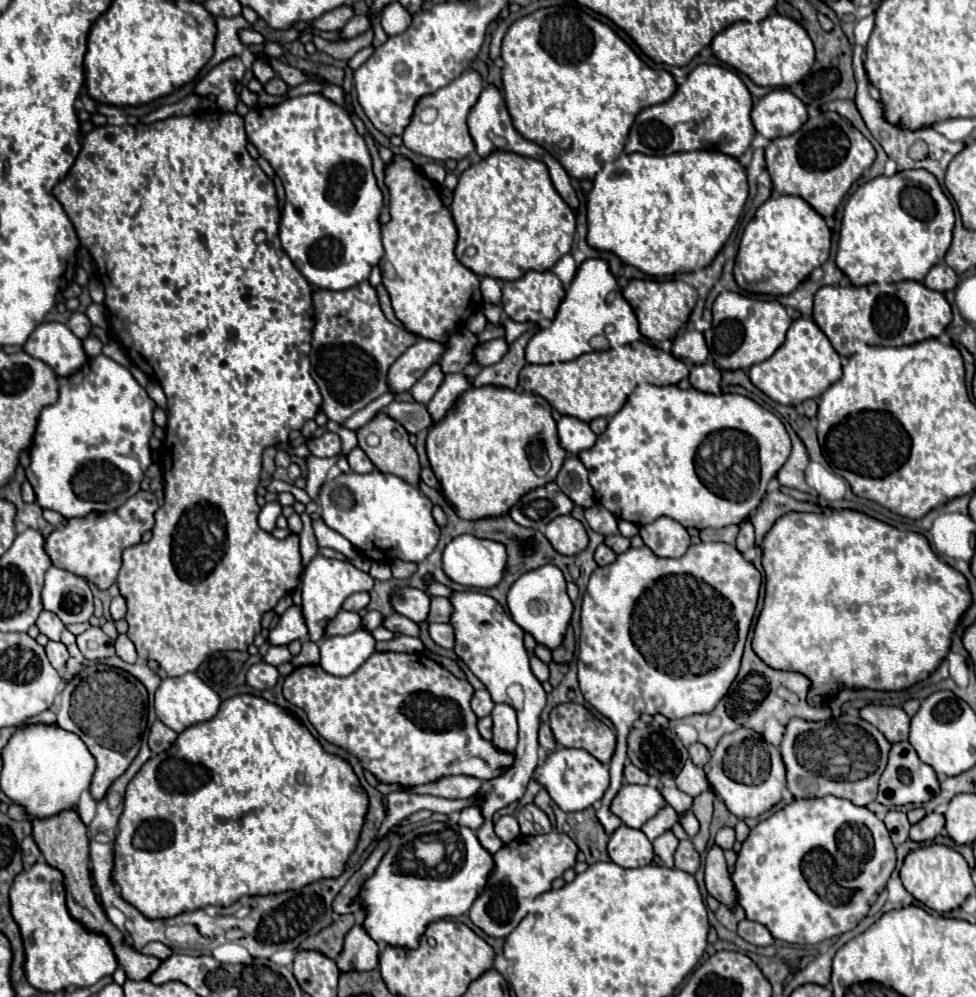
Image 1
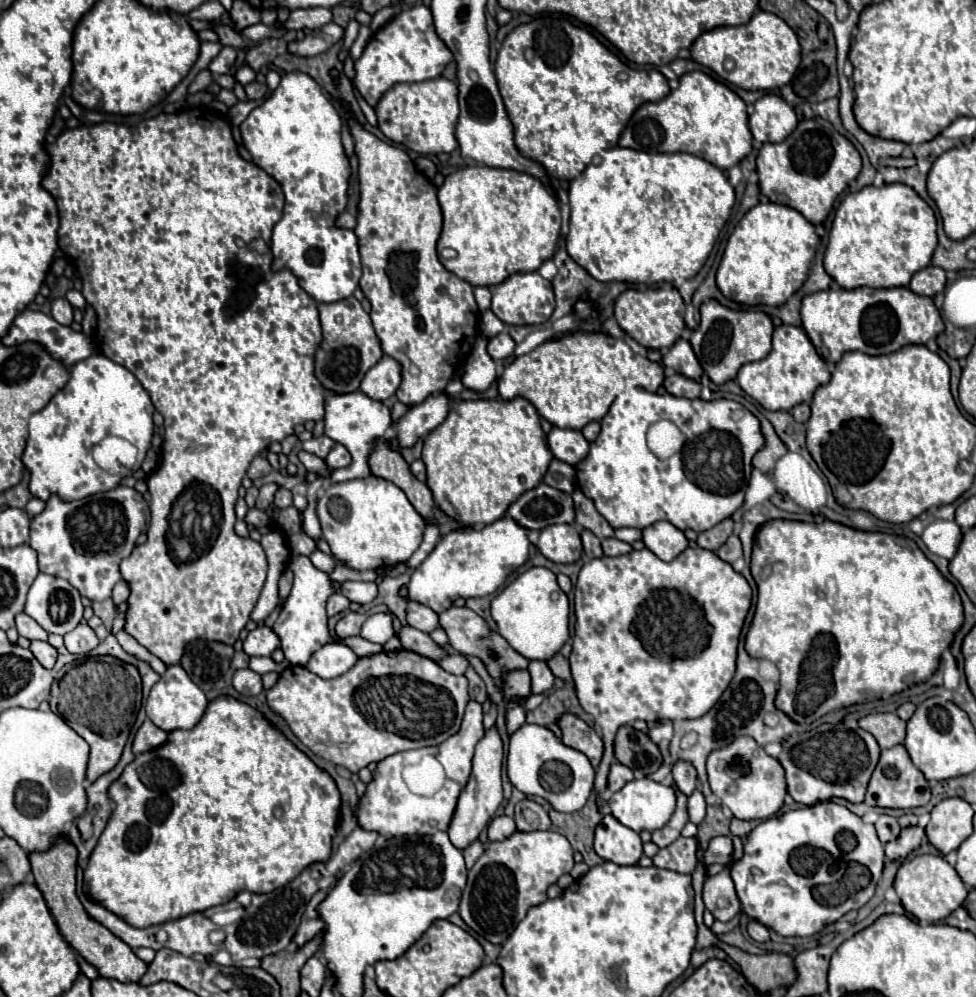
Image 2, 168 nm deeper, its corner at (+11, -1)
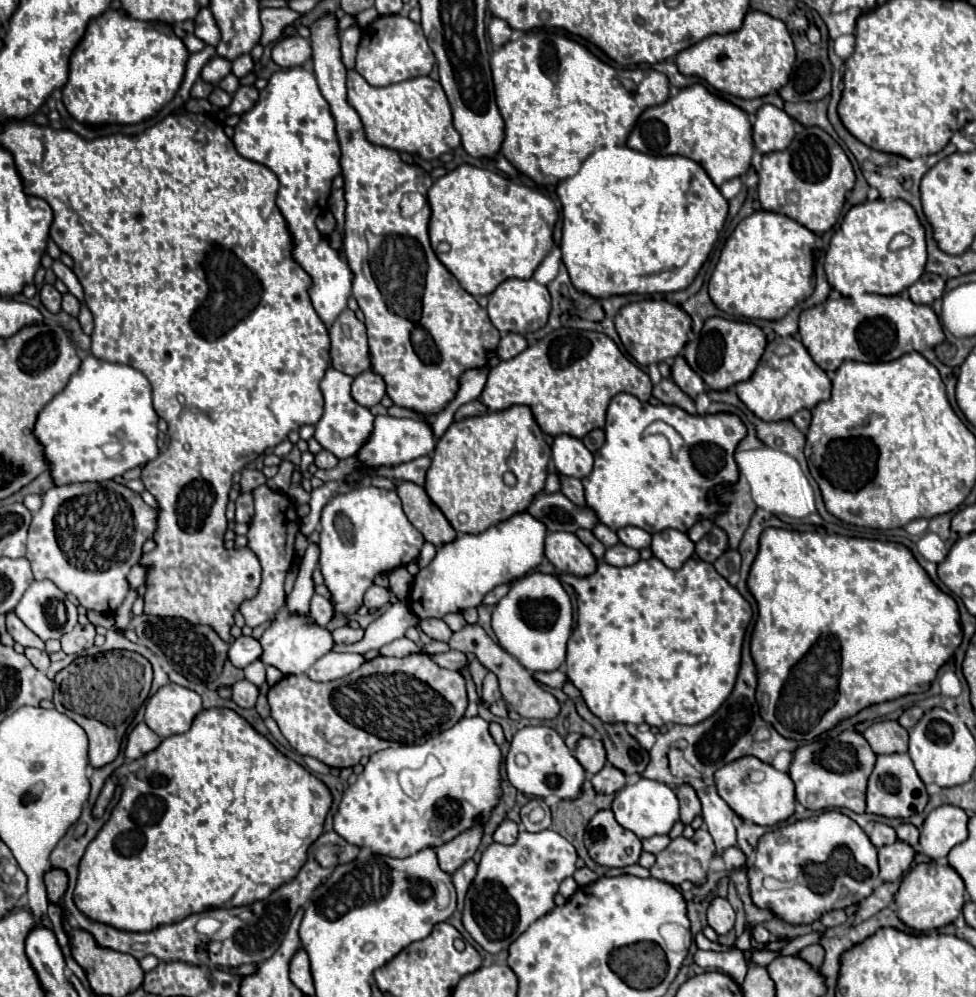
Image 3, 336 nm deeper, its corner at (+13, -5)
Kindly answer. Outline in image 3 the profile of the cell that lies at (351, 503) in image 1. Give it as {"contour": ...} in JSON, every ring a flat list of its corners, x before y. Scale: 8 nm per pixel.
{"contour":[[355,487,333,495,321,513,319,569,331,593,335,617,353,615,363,605,365,591,377,575,389,575,419,555,425,539,403,513,395,491,379,487]]}

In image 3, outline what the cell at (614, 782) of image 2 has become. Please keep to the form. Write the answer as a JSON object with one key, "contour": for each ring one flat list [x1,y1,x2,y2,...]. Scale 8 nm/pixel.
{"contour":[[607,763,599,773,593,775,591,783,597,793,617,793,619,789,625,787,625,775,611,763]]}

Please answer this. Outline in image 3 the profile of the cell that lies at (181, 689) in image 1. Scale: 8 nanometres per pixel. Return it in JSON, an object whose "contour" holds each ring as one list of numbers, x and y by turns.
{"contour":[[177,683,161,687,149,701,145,709,145,723,161,739,185,733,195,715,201,711,201,697]]}

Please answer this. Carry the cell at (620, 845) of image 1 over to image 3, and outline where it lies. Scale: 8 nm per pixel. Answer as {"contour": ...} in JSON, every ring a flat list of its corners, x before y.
{"contour":[[601,809,587,825,585,847,597,865,627,867,641,855,641,839,623,829,611,809]]}

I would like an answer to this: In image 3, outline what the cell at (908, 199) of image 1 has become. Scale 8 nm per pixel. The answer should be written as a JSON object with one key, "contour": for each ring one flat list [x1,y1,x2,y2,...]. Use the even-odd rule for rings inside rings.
{"contour":[[877,199,865,201,849,209,843,223,831,237,831,245,825,256,825,273,829,285,843,297,853,297,857,293,899,295,923,275,925,263,927,263,925,229,919,223,911,205,899,199,895,201],[897,233,911,235,913,245,899,251,889,251,887,245]]}

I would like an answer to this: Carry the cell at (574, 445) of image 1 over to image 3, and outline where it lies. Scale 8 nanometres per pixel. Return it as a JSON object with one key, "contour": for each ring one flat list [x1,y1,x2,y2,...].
{"contour":[[559,435,553,443,553,463,559,473,583,479,593,469,593,455,583,441,569,435]]}

